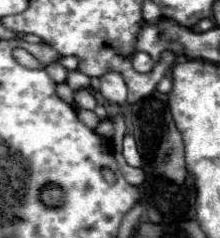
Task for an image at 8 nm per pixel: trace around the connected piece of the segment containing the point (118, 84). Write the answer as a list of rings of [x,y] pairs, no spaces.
[[[107,71],[105,75],[99,77],[99,91],[101,95],[111,103],[111,105],[125,105],[127,101],[127,85],[121,73],[117,71]]]

